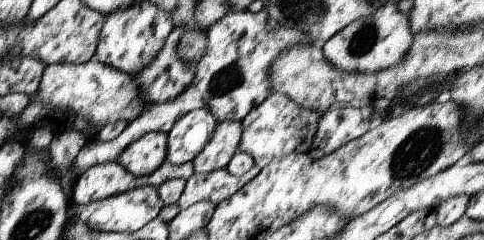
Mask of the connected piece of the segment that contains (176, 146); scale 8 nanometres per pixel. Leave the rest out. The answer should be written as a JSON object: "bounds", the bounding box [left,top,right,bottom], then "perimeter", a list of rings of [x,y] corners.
{"bounds":[168,110,218,165],"perimeter":[[[192,110],[168,134],[168,156],[173,165],[189,163],[201,154],[211,140],[218,122],[208,110]]]}

